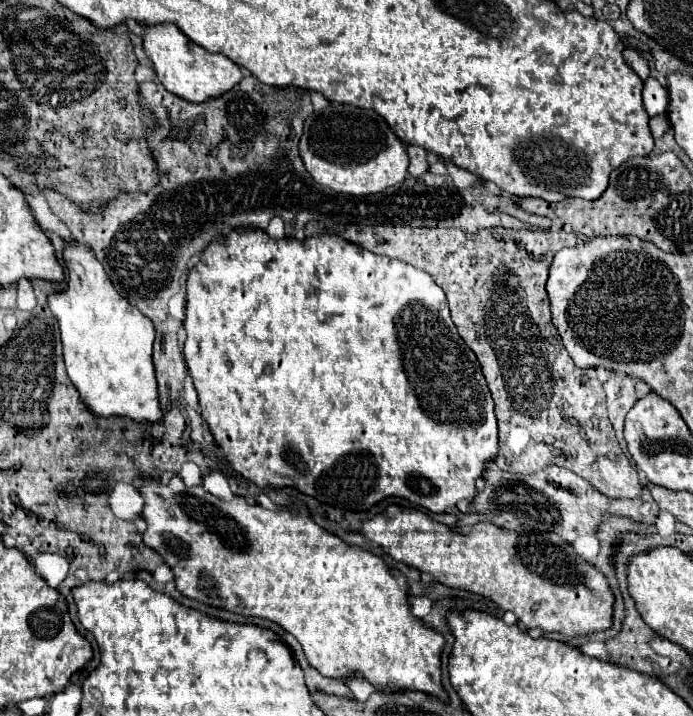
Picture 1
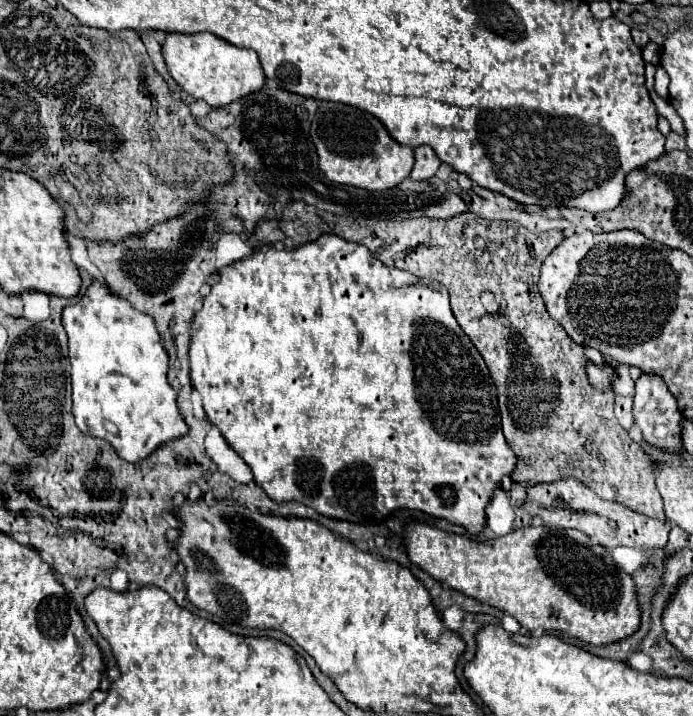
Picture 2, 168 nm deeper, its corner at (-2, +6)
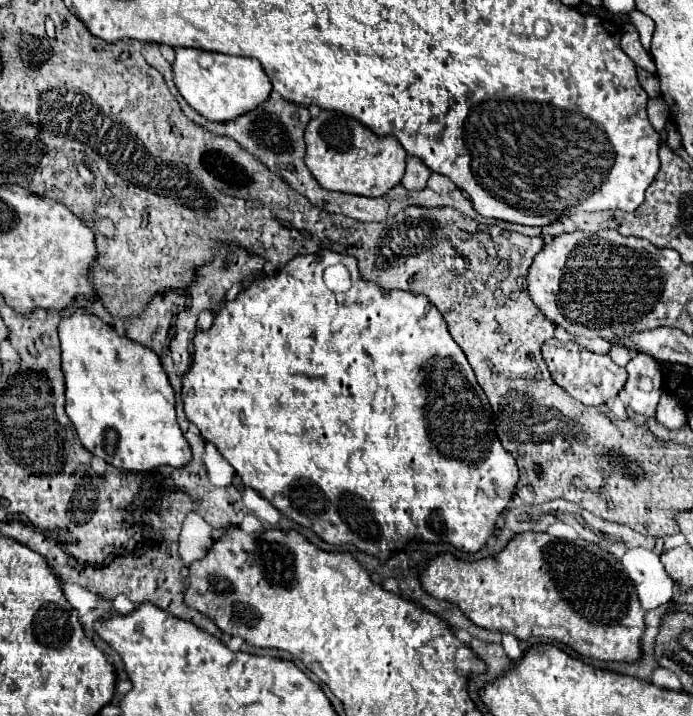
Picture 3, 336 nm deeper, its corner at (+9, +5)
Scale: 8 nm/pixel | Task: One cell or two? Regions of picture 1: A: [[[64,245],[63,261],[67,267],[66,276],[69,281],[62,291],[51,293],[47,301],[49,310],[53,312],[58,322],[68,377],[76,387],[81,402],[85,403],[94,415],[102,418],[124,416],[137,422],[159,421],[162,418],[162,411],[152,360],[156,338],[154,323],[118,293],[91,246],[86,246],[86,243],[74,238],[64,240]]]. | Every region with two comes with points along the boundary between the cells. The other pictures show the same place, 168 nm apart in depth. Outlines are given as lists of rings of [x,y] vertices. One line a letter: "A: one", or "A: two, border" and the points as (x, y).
A: one

